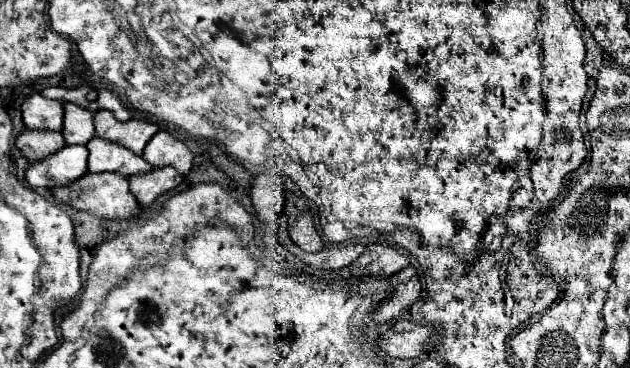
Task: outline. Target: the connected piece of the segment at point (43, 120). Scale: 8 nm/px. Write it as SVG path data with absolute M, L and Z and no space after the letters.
M35 92L23 102L23 122L31 130L41 130L41 128L61 130L63 128L63 104Z

